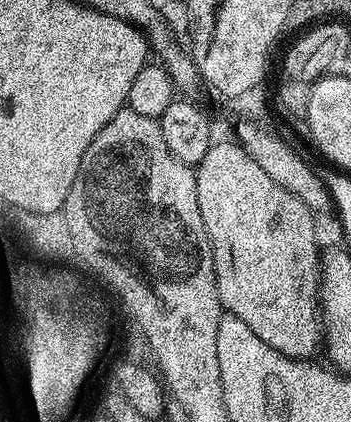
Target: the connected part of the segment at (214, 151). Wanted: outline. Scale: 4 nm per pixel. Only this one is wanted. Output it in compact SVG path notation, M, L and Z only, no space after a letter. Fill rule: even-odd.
M215 140L207 149L207 153L196 165L196 199L200 203L200 215L204 219L204 227L208 231L208 239L212 247L212 259L214 260L214 274L216 275L216 291L223 310L229 316L240 319L240 323L248 323L252 332L258 338L264 339L268 347L280 351L280 355L288 355L297 361L313 358L314 352L319 352L324 341L324 330L320 320L320 248L318 249L318 229L314 226L315 214L296 195L284 191L280 183L276 183L260 168L260 163L248 155L248 151L238 144L237 140Z

